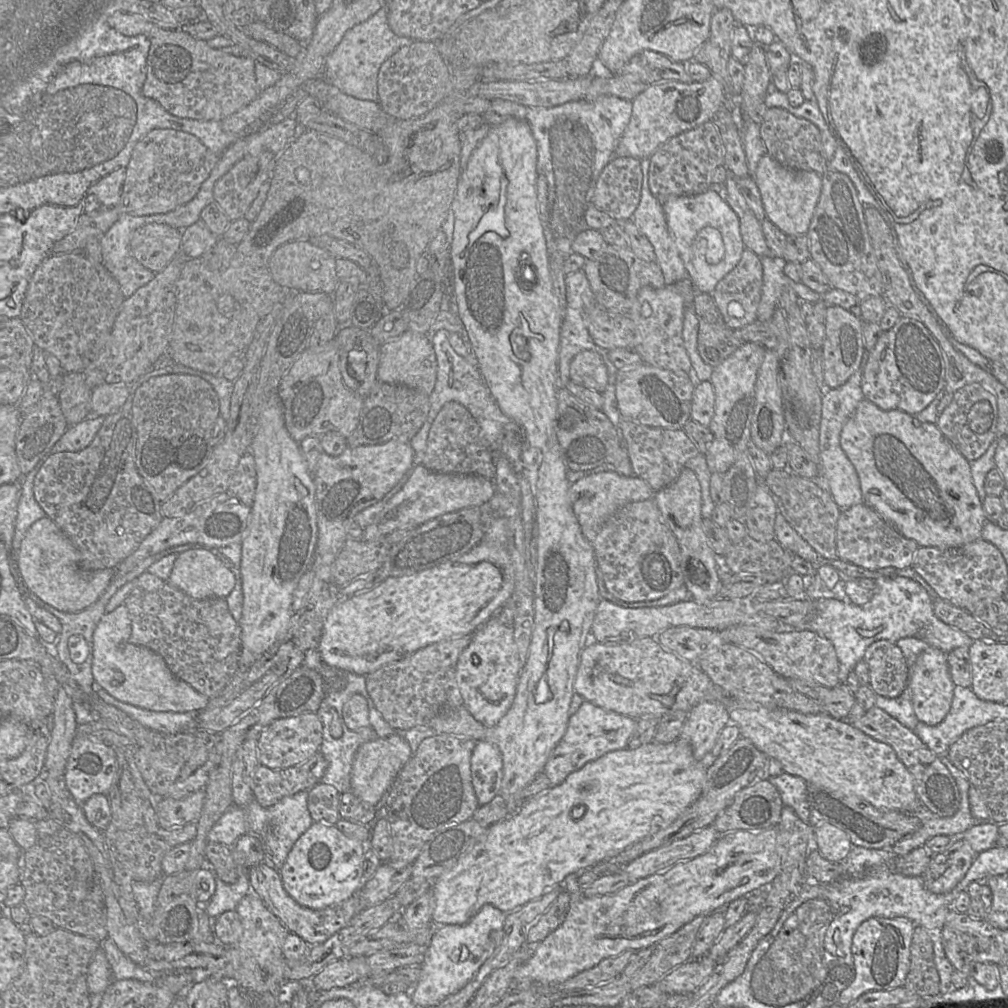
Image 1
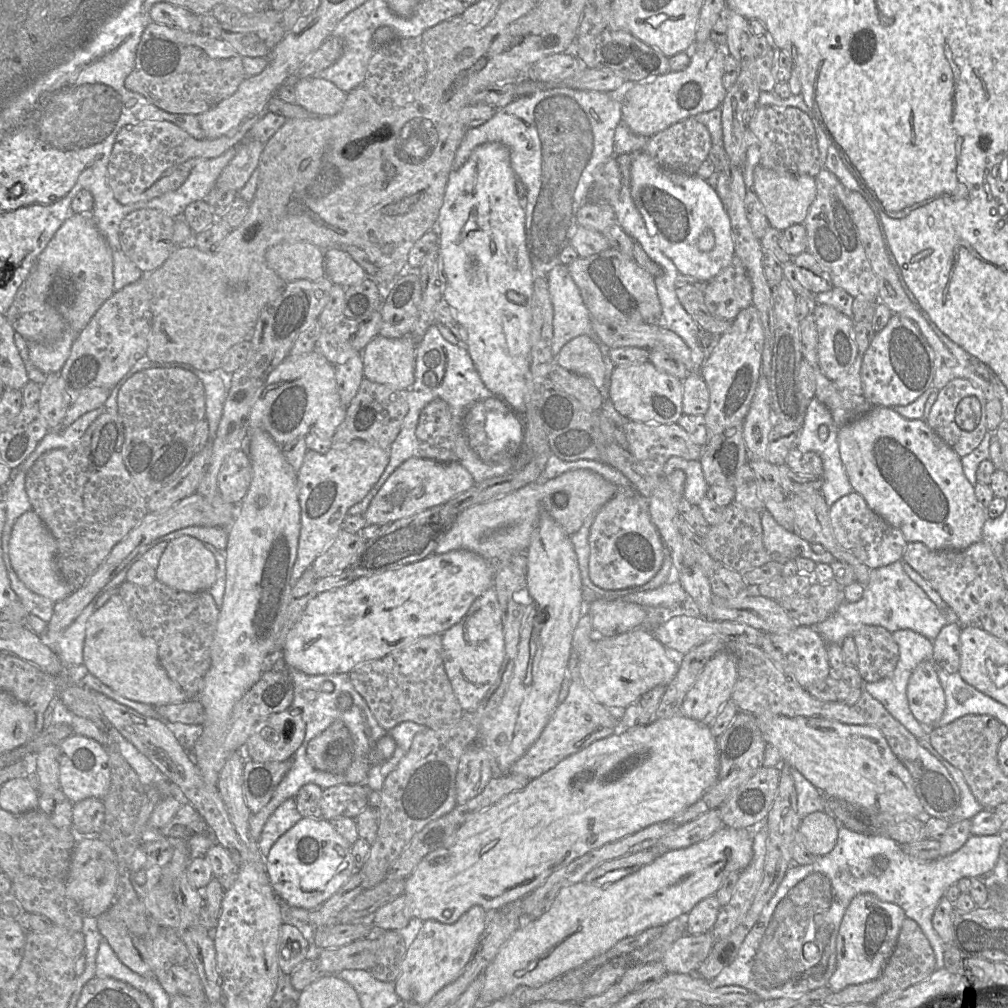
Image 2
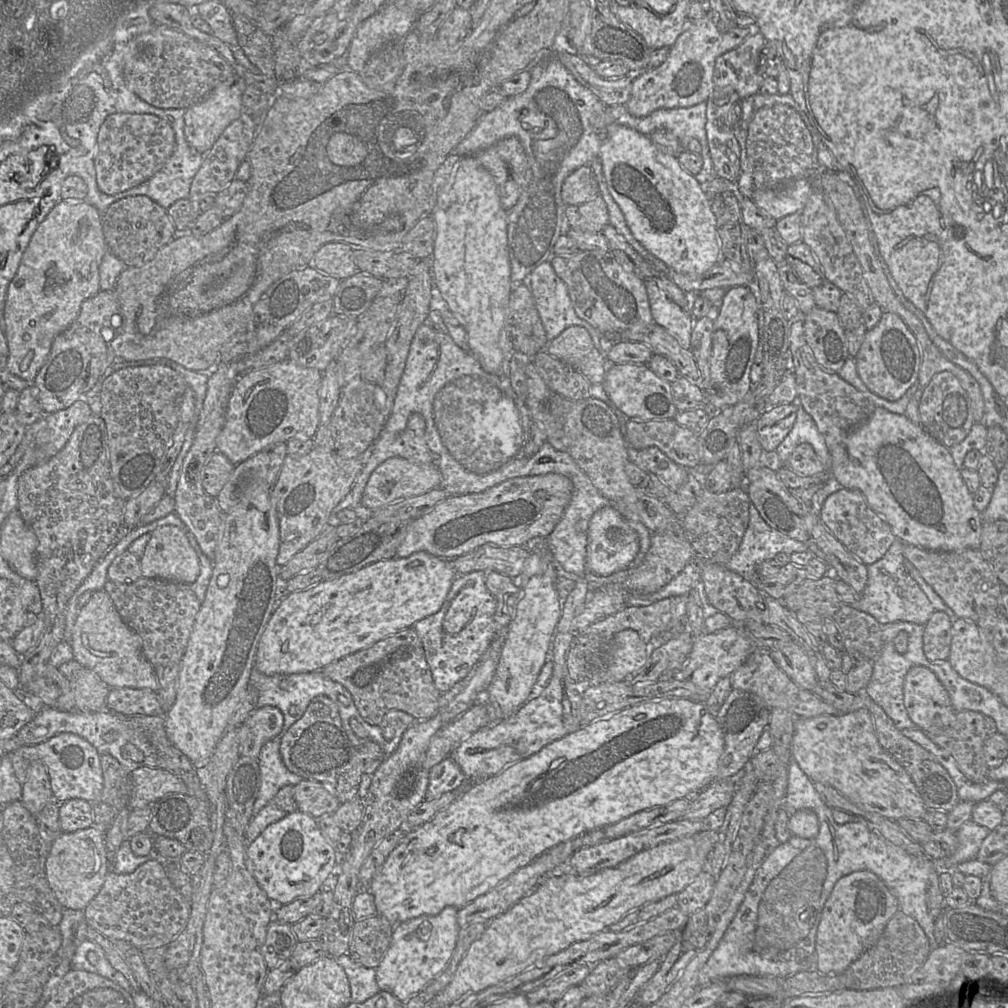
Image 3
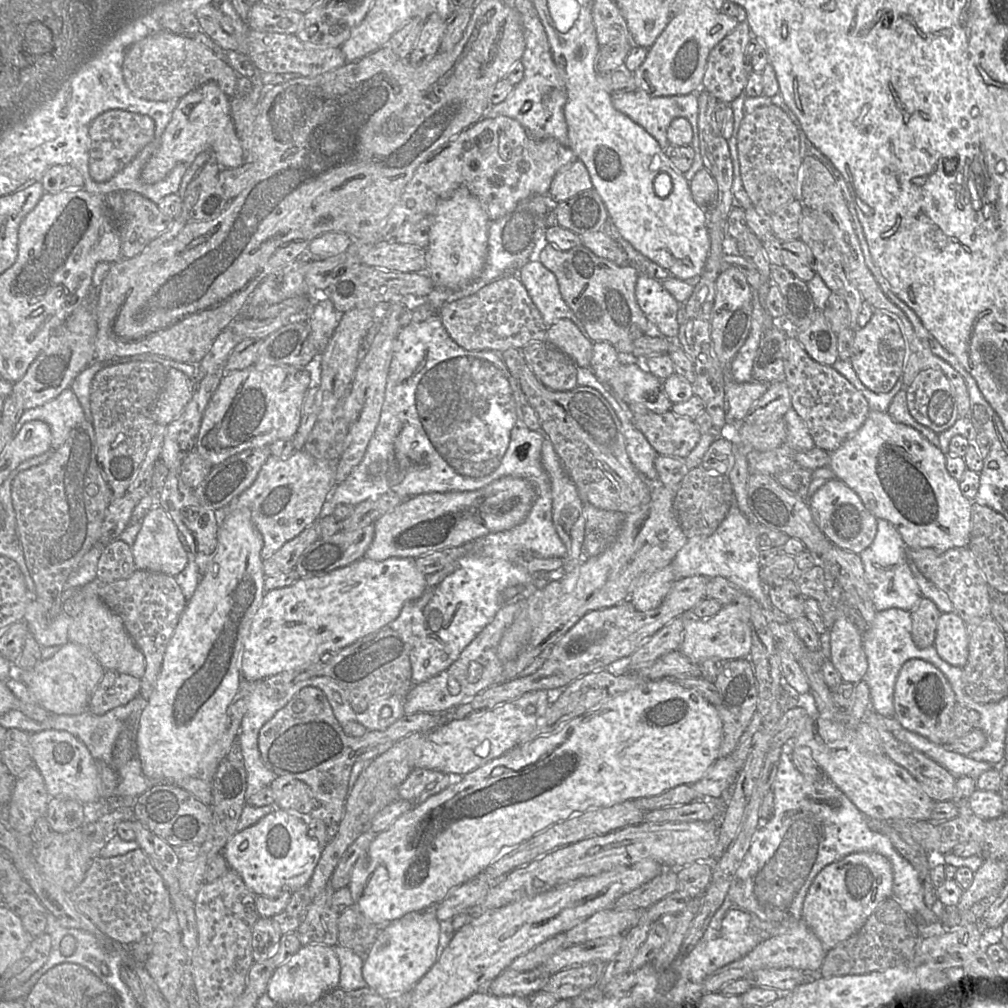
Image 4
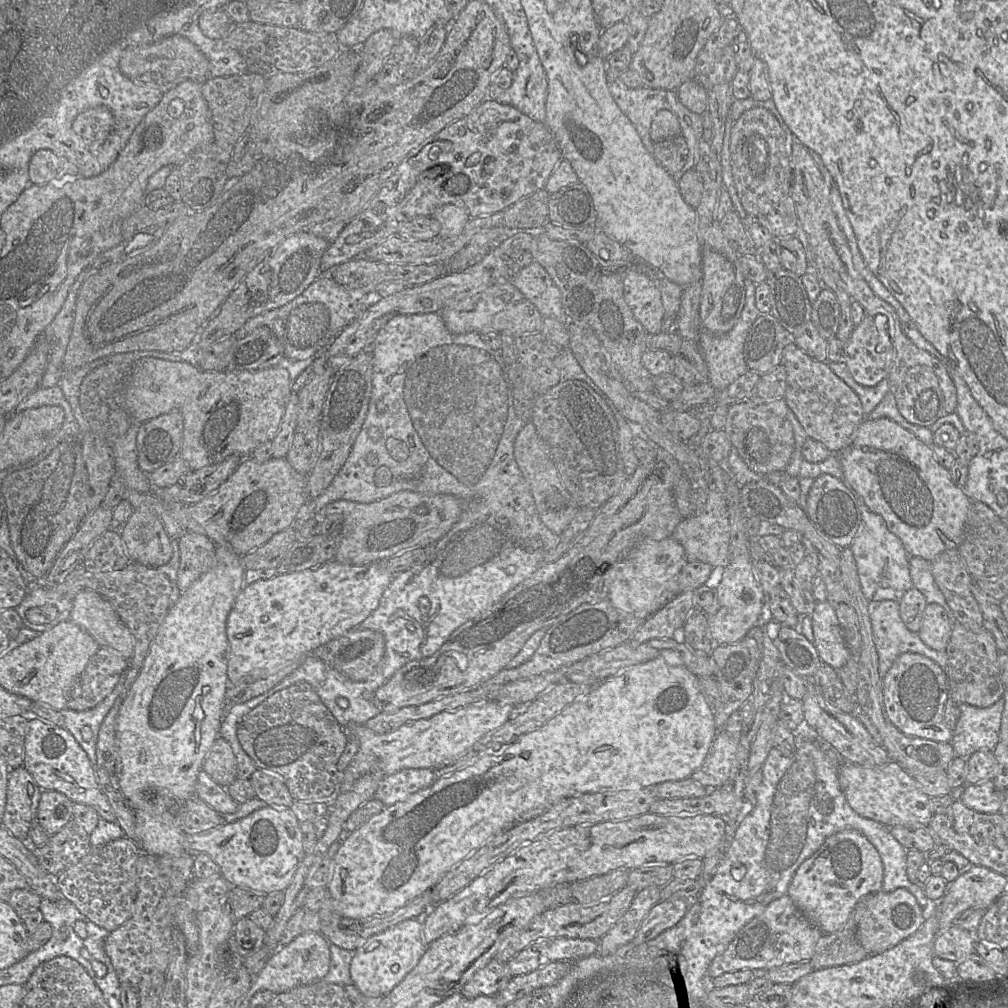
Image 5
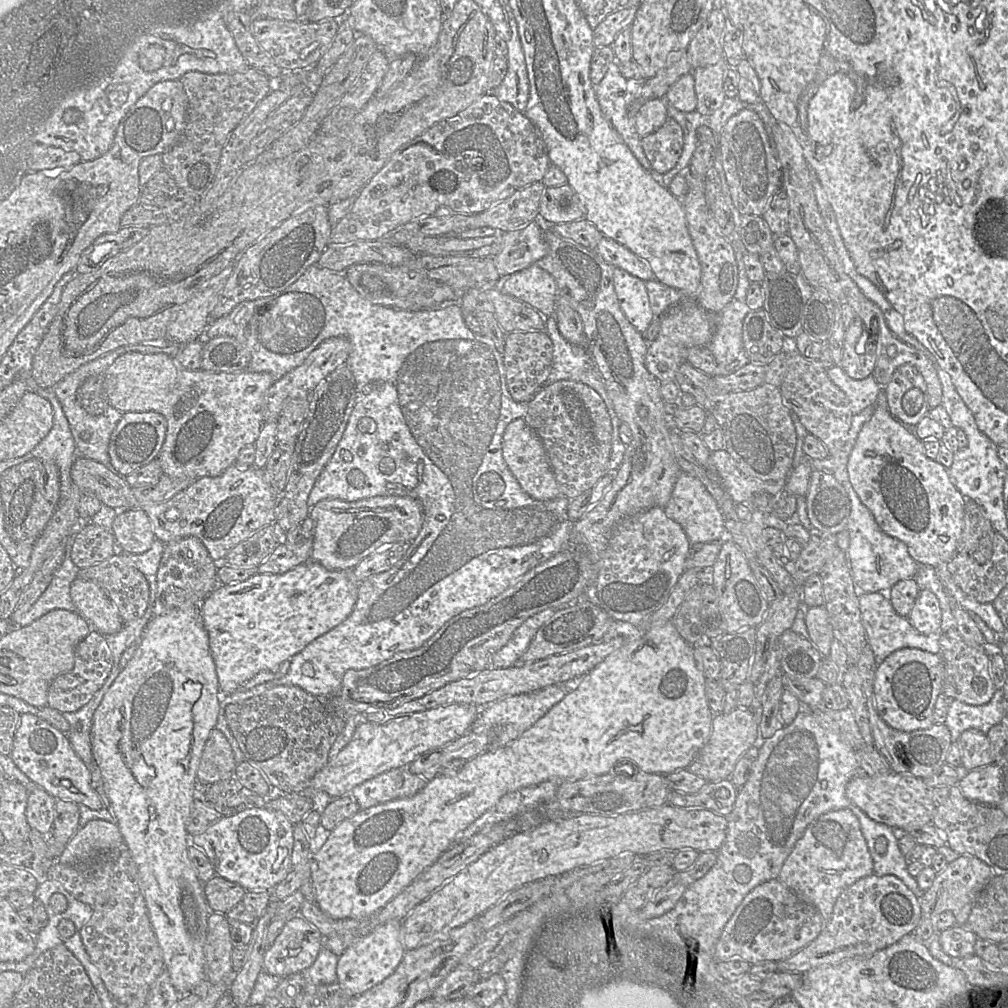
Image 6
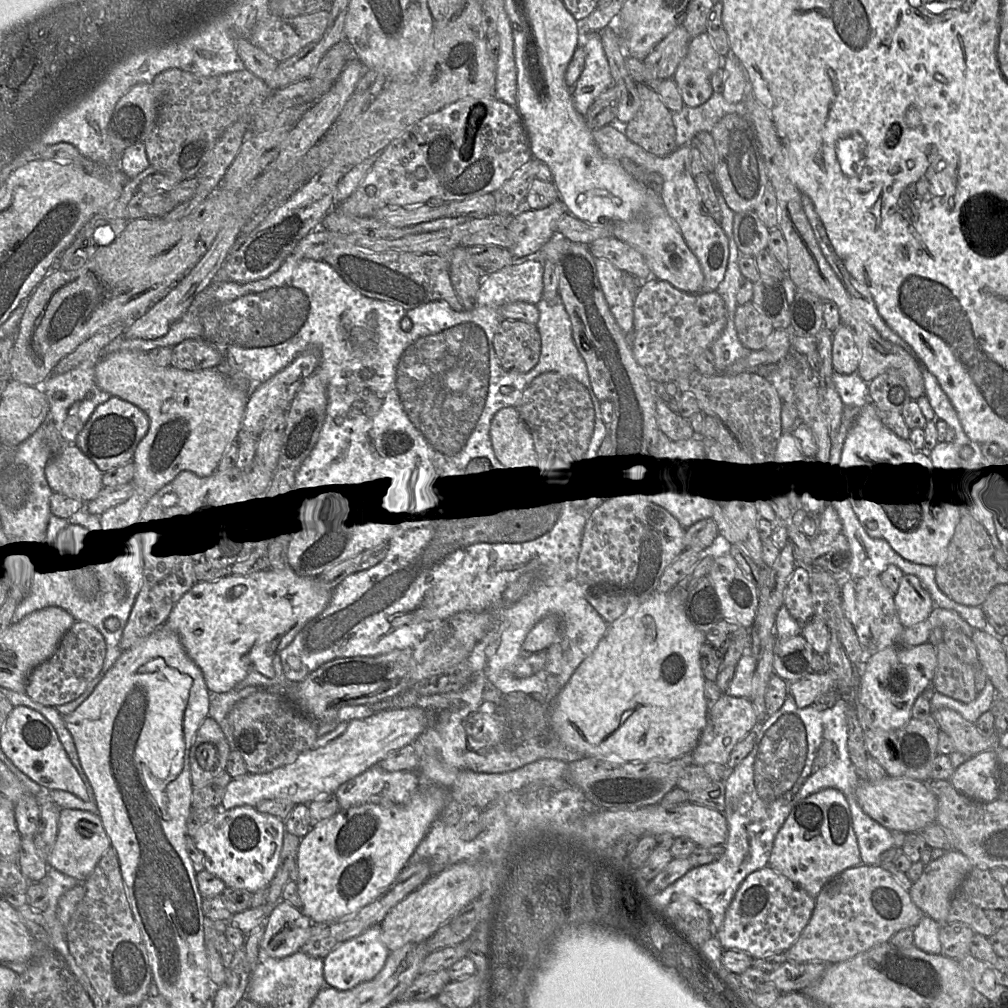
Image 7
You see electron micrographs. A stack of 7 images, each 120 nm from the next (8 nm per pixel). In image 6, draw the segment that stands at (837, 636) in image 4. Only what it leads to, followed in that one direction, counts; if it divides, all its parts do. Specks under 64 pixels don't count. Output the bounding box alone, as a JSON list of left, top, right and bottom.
[804,606,834,657]

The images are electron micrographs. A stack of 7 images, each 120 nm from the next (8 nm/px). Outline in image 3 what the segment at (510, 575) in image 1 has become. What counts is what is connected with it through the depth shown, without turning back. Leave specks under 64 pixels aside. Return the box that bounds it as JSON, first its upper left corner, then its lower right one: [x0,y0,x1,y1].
[254,552,459,675]

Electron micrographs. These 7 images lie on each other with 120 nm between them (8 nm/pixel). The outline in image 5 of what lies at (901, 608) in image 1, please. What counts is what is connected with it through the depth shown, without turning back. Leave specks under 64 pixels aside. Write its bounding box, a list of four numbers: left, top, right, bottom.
[849,489,913,603]

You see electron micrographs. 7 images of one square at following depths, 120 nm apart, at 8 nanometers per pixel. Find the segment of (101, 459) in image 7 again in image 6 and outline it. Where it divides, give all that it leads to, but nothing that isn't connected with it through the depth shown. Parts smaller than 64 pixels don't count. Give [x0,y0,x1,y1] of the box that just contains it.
[108,412,167,476]

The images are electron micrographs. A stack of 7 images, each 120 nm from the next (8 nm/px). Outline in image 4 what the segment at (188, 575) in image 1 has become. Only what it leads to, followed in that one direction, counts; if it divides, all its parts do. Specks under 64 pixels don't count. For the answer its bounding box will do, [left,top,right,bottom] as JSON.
[131,506,187,577]

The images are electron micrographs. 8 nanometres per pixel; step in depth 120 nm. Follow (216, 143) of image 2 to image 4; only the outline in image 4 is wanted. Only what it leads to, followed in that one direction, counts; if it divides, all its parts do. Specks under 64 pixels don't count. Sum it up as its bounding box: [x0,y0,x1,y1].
[89,109,158,182]

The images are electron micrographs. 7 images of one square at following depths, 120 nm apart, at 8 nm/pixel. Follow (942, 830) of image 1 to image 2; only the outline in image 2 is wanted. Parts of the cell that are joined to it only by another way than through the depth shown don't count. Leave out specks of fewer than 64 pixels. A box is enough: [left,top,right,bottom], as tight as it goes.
[918,734,983,822]

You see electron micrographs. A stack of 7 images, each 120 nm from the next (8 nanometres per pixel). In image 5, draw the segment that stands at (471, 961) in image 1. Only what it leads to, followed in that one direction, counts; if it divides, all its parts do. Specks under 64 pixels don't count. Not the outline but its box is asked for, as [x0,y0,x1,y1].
[350,919,426,997]

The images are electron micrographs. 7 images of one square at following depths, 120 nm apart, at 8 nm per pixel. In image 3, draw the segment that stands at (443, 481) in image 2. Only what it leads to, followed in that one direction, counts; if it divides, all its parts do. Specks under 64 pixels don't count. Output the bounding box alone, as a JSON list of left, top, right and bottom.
[362,457,441,512]

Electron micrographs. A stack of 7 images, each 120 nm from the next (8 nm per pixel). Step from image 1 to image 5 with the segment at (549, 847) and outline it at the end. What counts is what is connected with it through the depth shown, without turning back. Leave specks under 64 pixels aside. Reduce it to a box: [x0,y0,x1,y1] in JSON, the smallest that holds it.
[326,656,715,919]

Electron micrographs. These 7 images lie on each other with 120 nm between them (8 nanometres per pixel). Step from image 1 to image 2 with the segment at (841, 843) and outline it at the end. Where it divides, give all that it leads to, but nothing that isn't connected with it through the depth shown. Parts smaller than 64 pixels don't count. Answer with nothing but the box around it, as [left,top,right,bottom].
[798,812,841,856]

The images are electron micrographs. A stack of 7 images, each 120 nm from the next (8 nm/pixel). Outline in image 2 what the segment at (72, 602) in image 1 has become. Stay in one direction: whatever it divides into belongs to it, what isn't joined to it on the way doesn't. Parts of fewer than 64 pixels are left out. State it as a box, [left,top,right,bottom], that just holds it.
[9,511,73,603]

